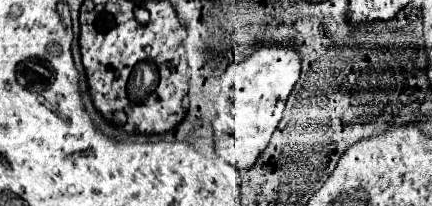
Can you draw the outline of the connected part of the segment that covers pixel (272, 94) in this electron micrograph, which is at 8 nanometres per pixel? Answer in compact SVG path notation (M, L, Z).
M260 48L244 62L234 62L222 76L222 88L214 100L214 146L216 154L230 162L238 172L254 166L270 142L272 132L282 120L284 104L300 76L300 58L296 52L280 48Z

